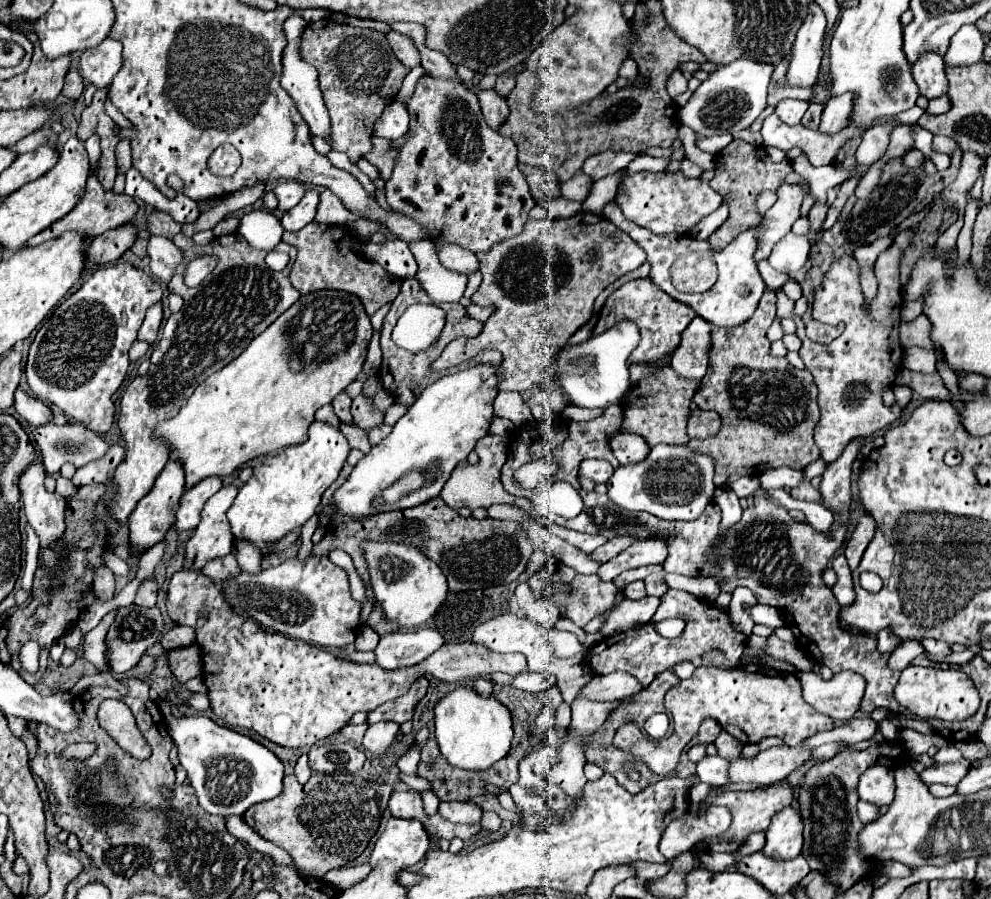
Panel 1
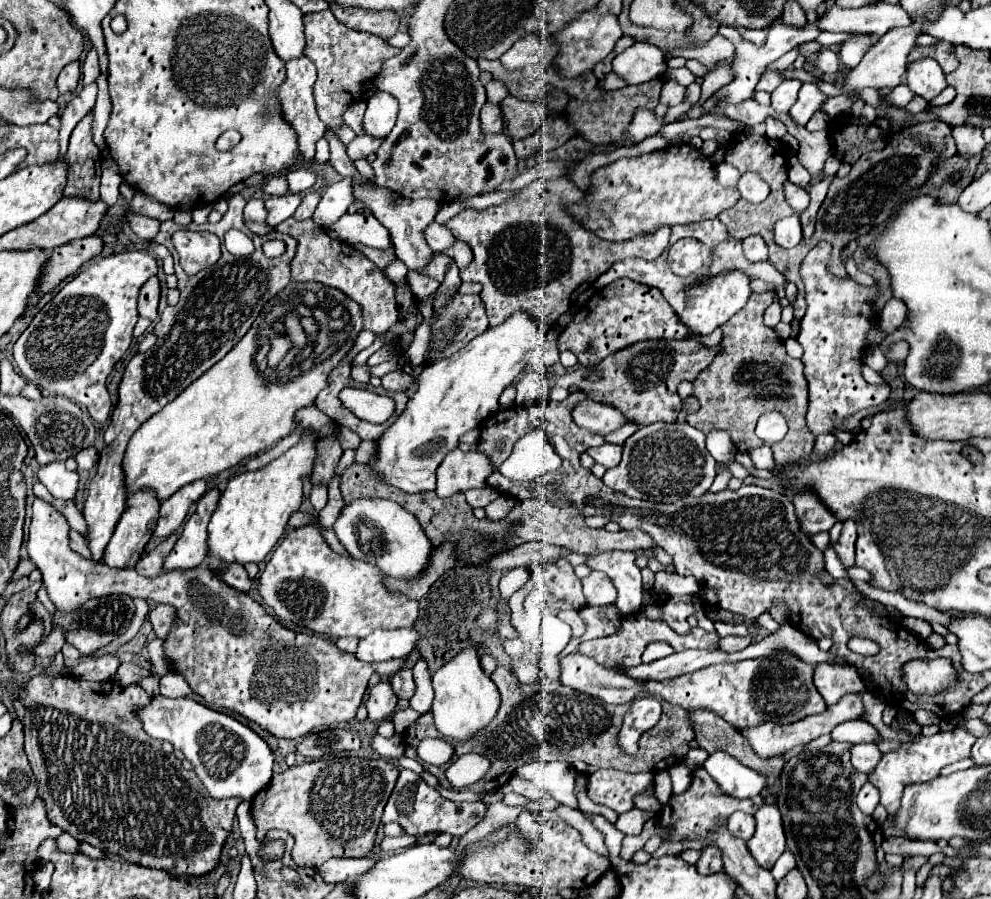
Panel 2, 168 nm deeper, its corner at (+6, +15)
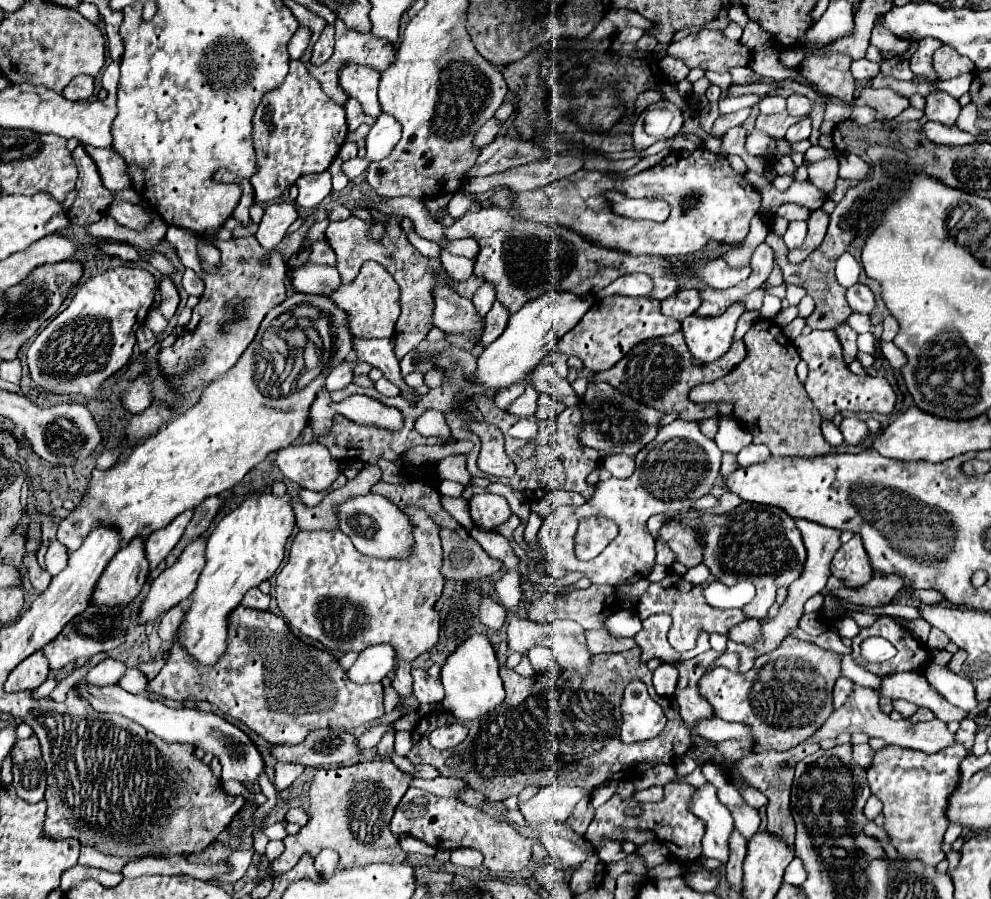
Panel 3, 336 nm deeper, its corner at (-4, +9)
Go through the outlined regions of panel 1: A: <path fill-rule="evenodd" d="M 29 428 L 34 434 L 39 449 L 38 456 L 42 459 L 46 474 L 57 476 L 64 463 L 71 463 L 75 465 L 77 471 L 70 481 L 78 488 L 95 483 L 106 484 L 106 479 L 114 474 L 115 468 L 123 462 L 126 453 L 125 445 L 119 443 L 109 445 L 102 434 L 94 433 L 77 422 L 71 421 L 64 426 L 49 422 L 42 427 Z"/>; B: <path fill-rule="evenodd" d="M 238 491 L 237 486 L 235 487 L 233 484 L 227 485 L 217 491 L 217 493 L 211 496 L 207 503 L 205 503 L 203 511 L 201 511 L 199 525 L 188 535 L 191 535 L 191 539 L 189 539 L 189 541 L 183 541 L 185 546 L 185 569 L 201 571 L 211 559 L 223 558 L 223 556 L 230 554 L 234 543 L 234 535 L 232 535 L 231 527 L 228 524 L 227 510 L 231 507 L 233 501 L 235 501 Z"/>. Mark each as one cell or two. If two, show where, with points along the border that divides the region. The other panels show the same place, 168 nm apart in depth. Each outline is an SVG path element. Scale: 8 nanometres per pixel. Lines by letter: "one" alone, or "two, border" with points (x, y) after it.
A: two, border (110, 445), (106, 453), (100, 458), (93, 459), (77, 468)
B: one

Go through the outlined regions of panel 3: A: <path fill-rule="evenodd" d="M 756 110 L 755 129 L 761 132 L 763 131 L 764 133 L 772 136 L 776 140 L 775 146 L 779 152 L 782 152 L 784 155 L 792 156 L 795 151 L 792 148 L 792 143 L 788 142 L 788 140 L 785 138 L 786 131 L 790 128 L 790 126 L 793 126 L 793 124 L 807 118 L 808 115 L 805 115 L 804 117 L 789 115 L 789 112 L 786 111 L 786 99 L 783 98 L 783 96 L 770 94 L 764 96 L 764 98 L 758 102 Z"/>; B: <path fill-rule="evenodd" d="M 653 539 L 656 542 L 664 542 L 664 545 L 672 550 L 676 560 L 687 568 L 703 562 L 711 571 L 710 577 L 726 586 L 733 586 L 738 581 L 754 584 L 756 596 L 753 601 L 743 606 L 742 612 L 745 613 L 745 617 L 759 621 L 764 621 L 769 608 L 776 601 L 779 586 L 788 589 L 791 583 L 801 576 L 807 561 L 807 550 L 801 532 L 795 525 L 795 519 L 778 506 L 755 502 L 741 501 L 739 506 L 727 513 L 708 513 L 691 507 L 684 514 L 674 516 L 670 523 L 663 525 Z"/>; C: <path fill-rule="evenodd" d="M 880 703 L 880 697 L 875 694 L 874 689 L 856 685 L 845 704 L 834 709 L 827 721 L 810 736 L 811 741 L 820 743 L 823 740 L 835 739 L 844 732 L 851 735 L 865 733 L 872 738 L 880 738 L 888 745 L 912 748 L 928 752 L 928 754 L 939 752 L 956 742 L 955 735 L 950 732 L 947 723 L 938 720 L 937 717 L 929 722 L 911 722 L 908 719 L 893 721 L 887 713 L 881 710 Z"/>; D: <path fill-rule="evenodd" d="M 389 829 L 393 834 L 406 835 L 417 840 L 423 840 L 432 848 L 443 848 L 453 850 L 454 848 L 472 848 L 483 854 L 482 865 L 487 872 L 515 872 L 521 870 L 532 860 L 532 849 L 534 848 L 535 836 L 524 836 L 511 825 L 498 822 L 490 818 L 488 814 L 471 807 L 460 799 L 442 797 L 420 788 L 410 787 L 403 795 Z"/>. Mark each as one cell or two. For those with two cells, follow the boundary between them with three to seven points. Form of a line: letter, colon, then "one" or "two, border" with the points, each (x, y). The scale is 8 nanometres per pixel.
A: two, border (785, 110), (771, 114), (757, 112)
B: two, border (670, 523), (686, 524), (695, 532), (701, 543), (702, 561)
C: one
D: one

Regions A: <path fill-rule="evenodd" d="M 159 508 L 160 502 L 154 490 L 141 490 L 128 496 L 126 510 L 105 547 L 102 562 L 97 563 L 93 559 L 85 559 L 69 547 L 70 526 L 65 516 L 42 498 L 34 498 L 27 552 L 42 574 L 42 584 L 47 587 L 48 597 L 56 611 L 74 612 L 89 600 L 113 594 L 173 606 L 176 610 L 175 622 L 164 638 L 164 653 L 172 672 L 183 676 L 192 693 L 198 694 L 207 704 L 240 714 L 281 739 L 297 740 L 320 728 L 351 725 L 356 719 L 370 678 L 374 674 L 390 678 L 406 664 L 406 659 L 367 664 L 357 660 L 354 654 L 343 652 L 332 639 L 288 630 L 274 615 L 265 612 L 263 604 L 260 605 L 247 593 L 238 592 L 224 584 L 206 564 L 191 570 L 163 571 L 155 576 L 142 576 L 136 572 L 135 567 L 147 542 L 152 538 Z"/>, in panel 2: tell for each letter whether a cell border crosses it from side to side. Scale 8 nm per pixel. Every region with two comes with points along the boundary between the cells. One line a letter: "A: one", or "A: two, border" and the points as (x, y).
A: two, border (102, 561), (110, 567), (132, 567), (134, 569)

